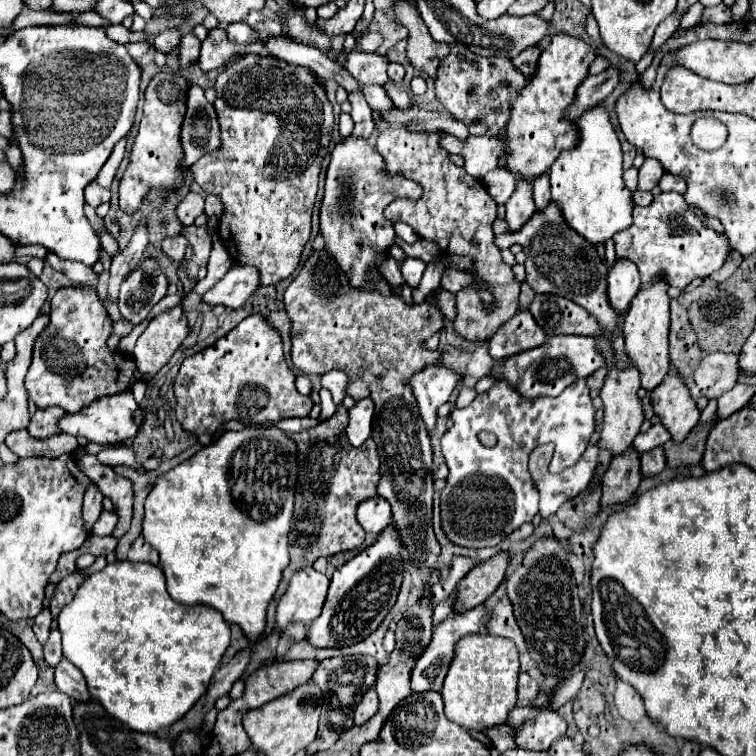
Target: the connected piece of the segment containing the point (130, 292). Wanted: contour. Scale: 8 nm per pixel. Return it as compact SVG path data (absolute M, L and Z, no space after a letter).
M146 259L134 273L130 273L120 289L118 309L124 319L138 325L150 309L166 295L168 281L154 259Z

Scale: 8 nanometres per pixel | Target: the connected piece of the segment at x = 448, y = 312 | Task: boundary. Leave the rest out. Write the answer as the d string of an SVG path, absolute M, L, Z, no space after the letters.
M438 289L436 305L438 305L438 309L442 309L442 313L446 315L446 319L454 319L456 317L456 295L454 293Z

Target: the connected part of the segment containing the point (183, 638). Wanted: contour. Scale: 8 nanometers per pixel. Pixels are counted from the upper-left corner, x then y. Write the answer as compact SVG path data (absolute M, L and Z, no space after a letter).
M116 561L106 565L102 571L96 571L92 575L86 577L86 581L80 585L80 589L76 591L72 603L68 603L60 615L58 615L58 625L60 625L60 633L62 633L62 647L64 647L64 657L76 665L88 683L88 691L90 695L100 701L100 705L114 717L120 719L122 723L126 723L128 727L132 727L134 731L140 733L158 733L162 727L170 727L172 723L176 723L178 719L182 719L192 707L194 703L204 695L204 691L208 691L210 679L216 671L216 667L220 665L220 659L224 655L224 651L230 645L230 625L222 619L220 613L216 613L216 609L210 607L184 607L180 603L174 603L172 597L166 591L166 579L164 573L160 571L158 565L152 563L132 563L132 561Z

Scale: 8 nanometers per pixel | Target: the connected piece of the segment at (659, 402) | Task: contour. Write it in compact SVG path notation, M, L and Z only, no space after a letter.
M666 375L662 385L650 393L650 401L660 423L664 423L676 443L682 443L700 419L700 411L680 375Z

